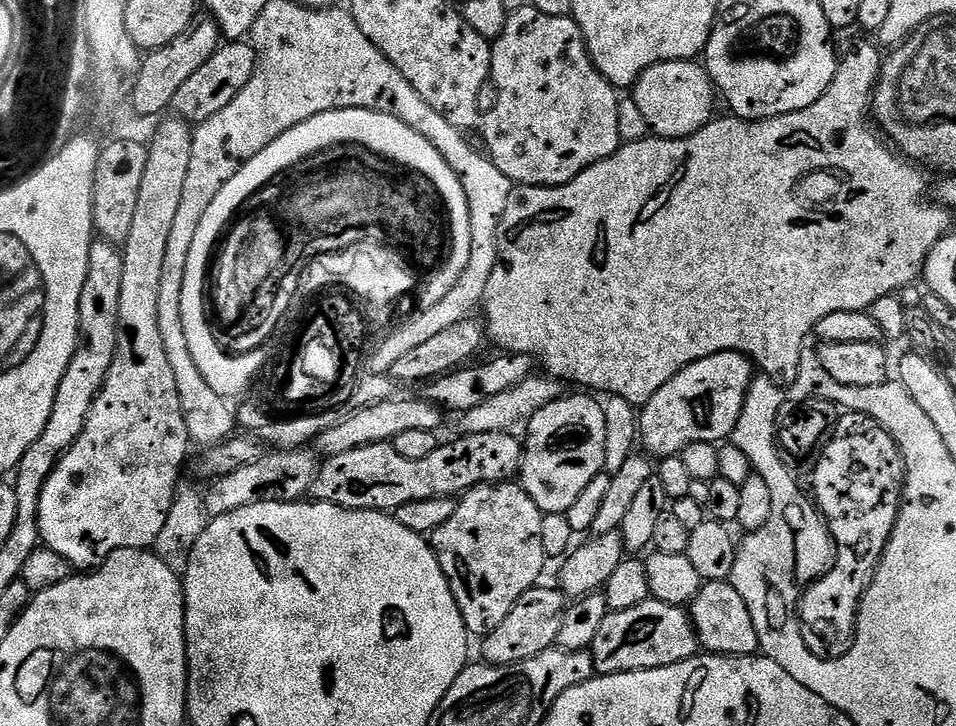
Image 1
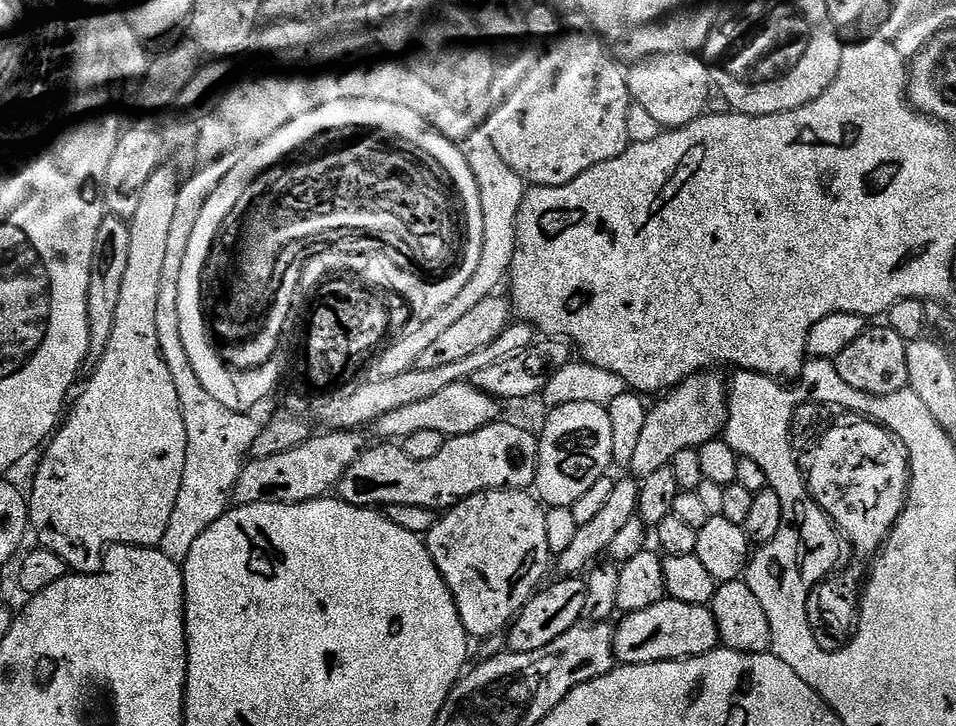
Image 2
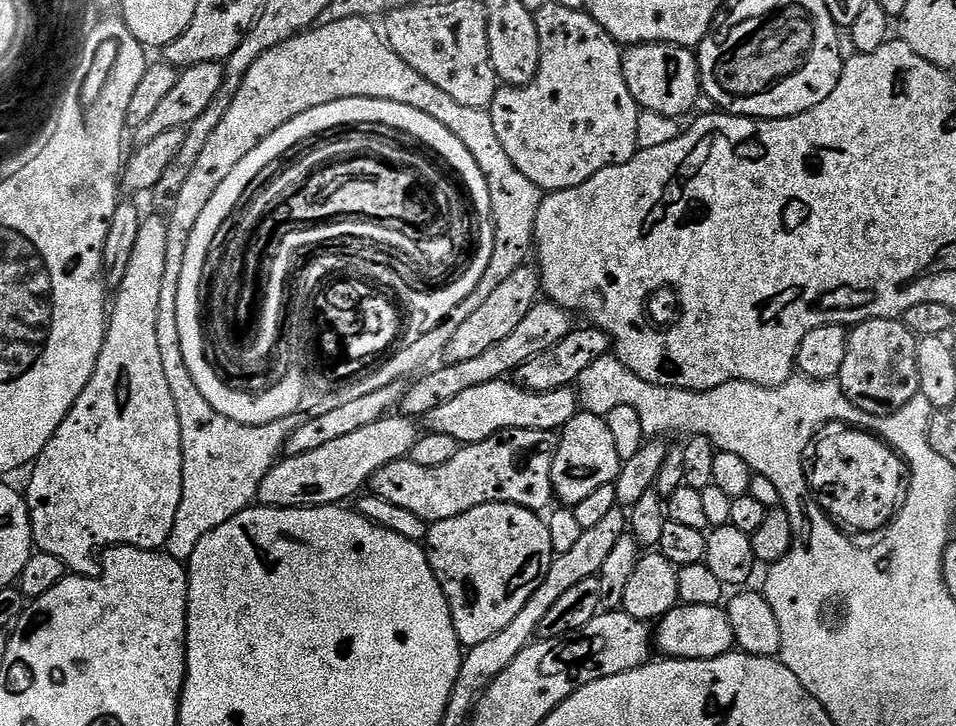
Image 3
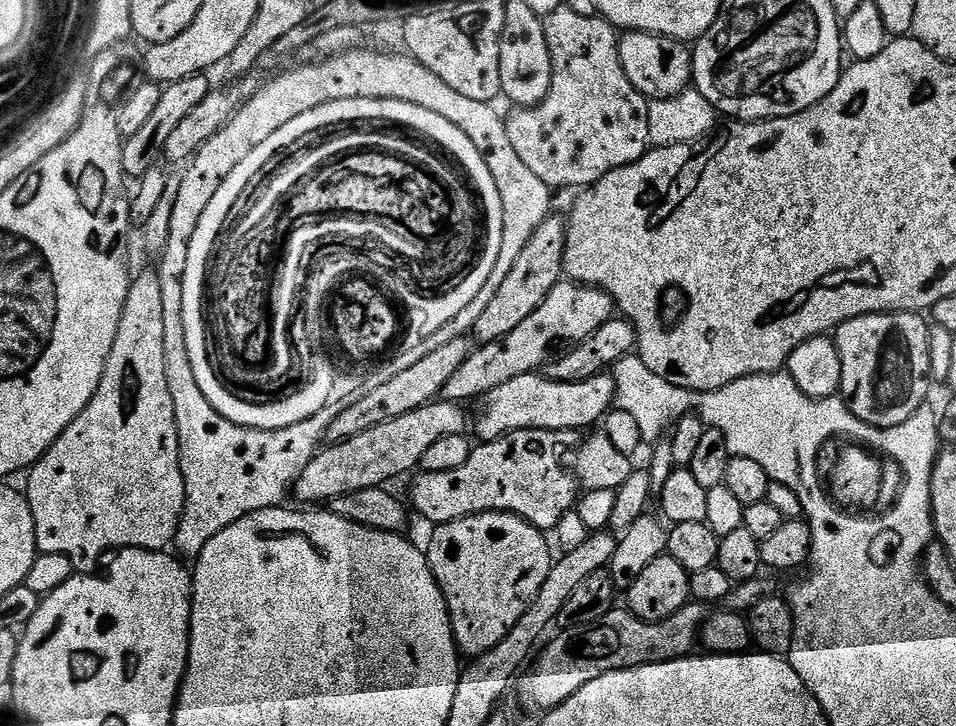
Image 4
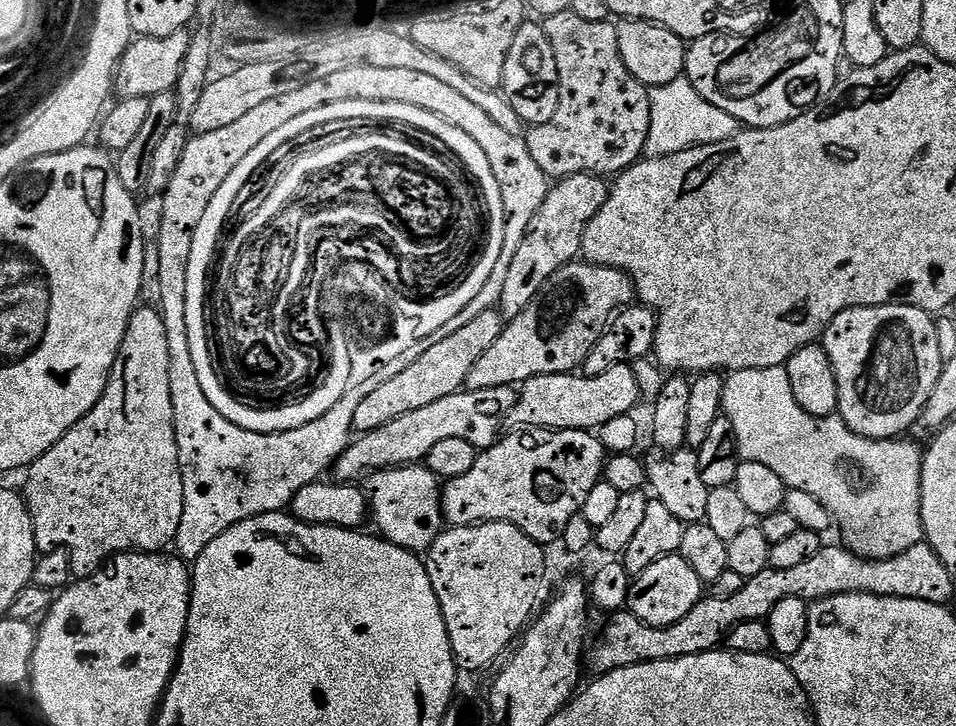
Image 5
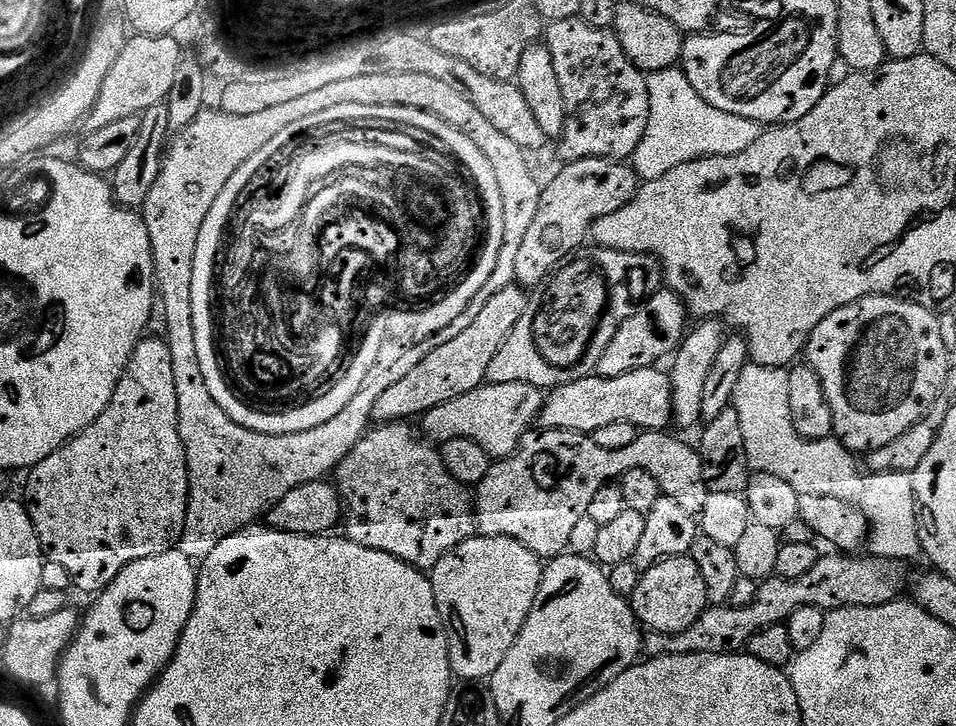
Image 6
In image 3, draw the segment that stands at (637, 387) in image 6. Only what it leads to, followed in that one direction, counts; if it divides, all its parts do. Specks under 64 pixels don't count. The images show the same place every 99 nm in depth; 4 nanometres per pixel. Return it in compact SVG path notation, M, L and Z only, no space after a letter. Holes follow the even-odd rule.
M505 378L486 382L483 386L473 386L470 390L450 398L450 402L430 410L426 418L428 432L448 434L460 446L482 442L502 430L542 430L556 432L568 424L578 411L578 396L571 387L531 392L521 388L511 379Z

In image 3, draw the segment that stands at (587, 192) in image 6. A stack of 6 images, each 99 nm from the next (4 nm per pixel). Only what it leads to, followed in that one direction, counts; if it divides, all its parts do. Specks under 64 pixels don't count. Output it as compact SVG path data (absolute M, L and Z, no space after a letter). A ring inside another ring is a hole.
M525 266L514 270L514 274L510 274L510 278L506 278L506 282L502 282L490 293L487 302L472 317L466 318L466 322L462 322L462 326L458 326L454 338L450 338L450 342L446 345L442 357L443 363L467 362L469 358L474 358L485 350L490 350L490 346L498 346L498 342L502 342L502 338L510 335L522 323L522 318L526 318L526 314L530 314L532 307L538 303L541 292L540 274L535 267Z

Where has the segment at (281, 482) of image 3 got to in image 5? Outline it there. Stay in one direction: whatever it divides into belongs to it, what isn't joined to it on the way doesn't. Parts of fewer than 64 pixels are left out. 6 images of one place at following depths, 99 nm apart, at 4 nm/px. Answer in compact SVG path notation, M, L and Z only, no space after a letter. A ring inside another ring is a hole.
M506 386L473 392L461 390L450 394L450 398L442 398L439 402L432 403L431 406L421 406L420 409L413 410L411 414L406 414L402 418L394 418L394 422L386 422L386 426L378 430L357 435L348 445L348 449L336 459L335 479L340 482L360 482L384 468L402 468L405 464L420 464L426 460L430 450L437 446L438 442L443 442L448 438L462 438L463 441L470 442L471 446L477 450L492 448L502 435L500 427L503 426L504 420L506 424L506 417L516 405L517 395L515 387L507 388Z

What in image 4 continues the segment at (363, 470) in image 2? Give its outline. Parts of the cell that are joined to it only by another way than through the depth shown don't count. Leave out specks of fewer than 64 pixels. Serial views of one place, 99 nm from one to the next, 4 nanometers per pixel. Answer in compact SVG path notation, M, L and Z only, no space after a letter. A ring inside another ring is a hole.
M527 428L526 430L518 430L517 432L511 432L510 434L506 434L505 436L500 436L497 438L497 440L490 440L487 442L480 442L473 447L472 452L470 453L469 457L466 458L466 462L462 464L462 466L458 466L457 469L454 470L445 470L442 473L428 473L425 472L423 474L418 475L416 481L412 484L412 504L411 507L414 509L416 507L416 512L420 516L425 516L426 519L429 520L429 525L435 526L437 524L445 524L446 522L454 522L458 518L466 518L467 516L473 516L474 514L482 514L483 512L509 512L510 514L514 514L515 516L520 516L522 519L524 519L526 522L530 522L532 525L534 525L535 528L541 529L541 530L554 530L558 526L558 522L561 520L566 513L573 511L574 505L578 499L578 484L577 481L574 479L573 473L569 471L569 469L566 467L565 461L564 464L562 461L560 461L560 455L563 454L564 448L569 448L569 450L575 449L578 444L578 439L576 440L577 433L575 431L569 430L567 432L547 432L546 430L542 430L541 428Z

